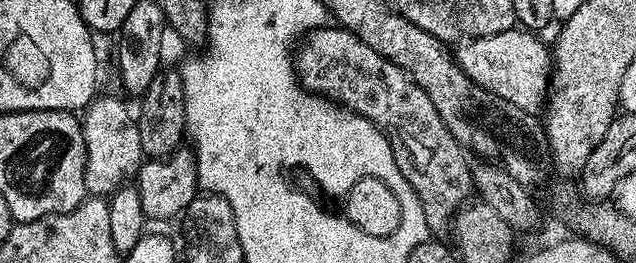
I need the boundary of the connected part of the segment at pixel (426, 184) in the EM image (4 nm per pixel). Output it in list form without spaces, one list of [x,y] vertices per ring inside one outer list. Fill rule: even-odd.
[[[341,25],[307,31],[301,43],[293,56],[295,72],[304,73],[304,77],[298,77],[298,82],[310,94],[321,95],[347,111],[354,111],[386,134],[394,154],[394,164],[400,173],[404,173],[408,185],[412,185],[420,201],[420,209],[424,209],[428,229],[438,237],[442,237],[445,231],[447,234],[455,213],[471,198],[474,177],[471,160],[466,160],[467,152],[458,144],[456,137],[452,137],[440,113],[436,113],[436,105],[432,105],[428,93],[424,93],[424,89],[404,73],[404,69],[376,53],[372,45]]]

